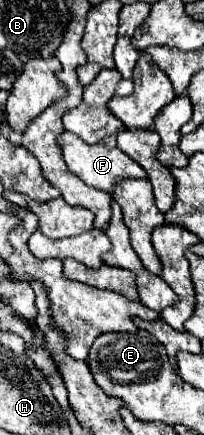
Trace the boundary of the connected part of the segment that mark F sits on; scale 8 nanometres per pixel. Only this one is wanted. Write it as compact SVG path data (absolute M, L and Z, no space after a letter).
M63 132L57 138L57 142L63 148L63 158L65 158L69 170L75 172L85 184L91 184L91 186L95 186L95 188L99 188L103 192L113 194L117 182L121 182L125 178L147 178L147 172L139 164L135 164L135 160L131 160L125 152L119 150L115 136L107 136L99 144L89 146L79 136L75 136L71 132Z

